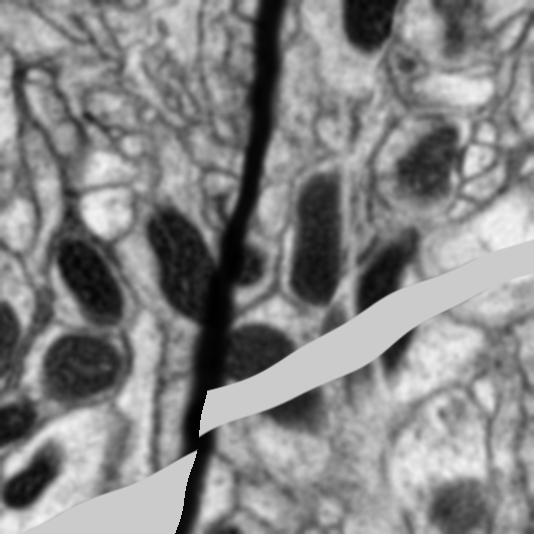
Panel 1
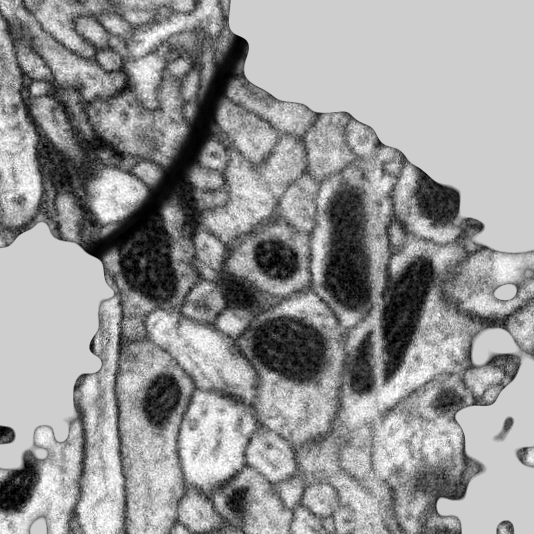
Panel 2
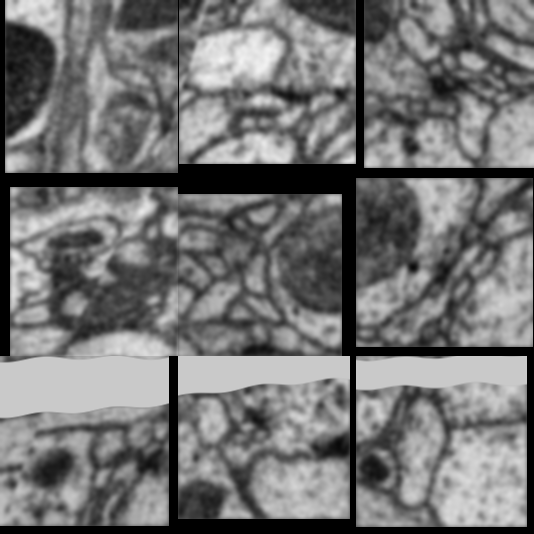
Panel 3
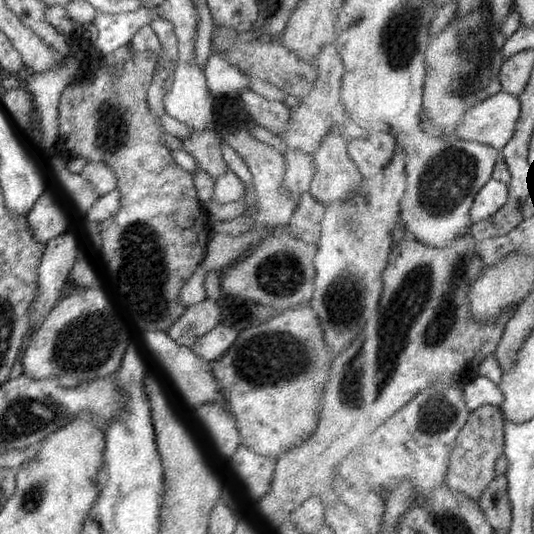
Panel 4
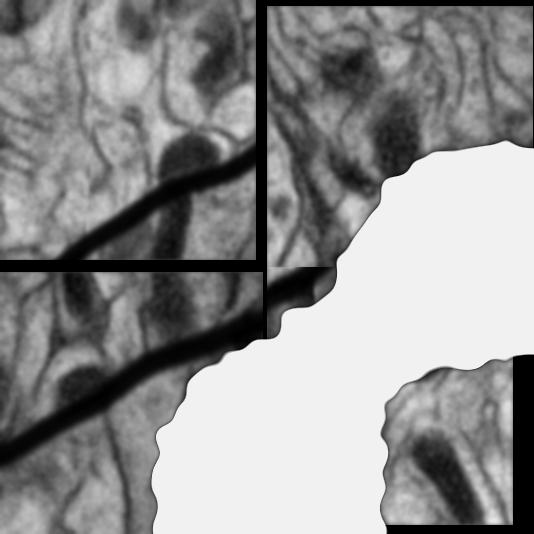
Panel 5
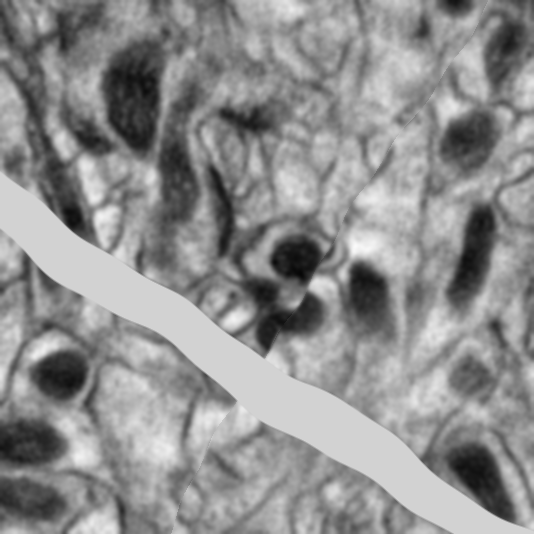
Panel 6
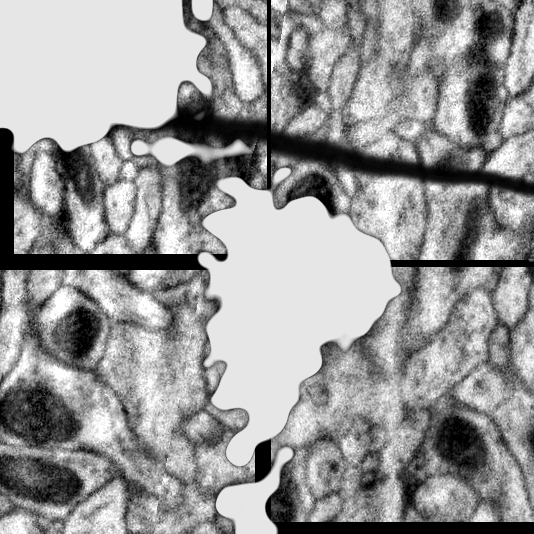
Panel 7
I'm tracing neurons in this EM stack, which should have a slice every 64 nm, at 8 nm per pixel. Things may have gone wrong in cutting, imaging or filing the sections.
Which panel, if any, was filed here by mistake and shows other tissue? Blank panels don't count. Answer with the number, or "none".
3

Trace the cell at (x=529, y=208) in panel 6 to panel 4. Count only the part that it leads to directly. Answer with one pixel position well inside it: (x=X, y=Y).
(x=508, y=219)

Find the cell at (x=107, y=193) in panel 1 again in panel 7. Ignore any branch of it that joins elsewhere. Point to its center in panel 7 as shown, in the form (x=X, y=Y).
(x=119, y=202)

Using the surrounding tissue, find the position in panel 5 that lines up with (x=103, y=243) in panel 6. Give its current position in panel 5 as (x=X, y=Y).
(x=104, y=293)

